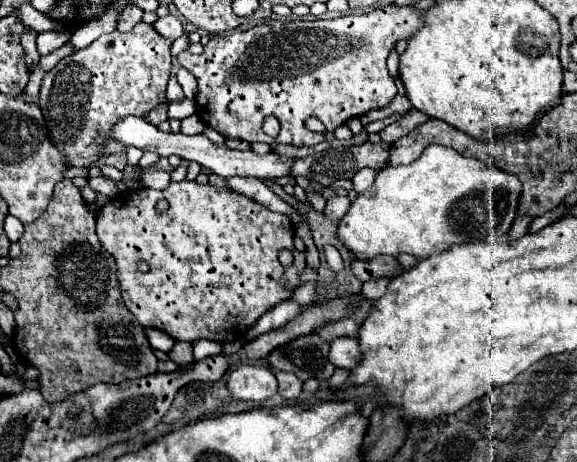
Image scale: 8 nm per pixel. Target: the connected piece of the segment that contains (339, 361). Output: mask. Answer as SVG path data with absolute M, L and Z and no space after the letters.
M338 337L338 339L334 339L332 347L330 347L330 361L336 367L354 369L362 361L358 339L350 339L350 337Z

